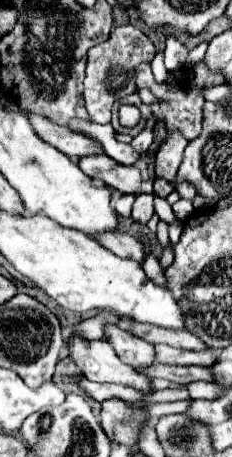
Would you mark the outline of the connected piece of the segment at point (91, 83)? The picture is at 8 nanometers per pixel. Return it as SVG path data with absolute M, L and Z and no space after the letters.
M120 25L112 31L112 35L104 41L98 43L96 47L92 47L88 51L88 67L86 67L86 79L84 79L84 101L86 101L86 109L92 117L92 121L96 123L110 123L112 119L112 105L116 101L120 101L122 97L130 95L136 91L136 67L140 63L150 63L156 55L156 49L152 45L152 41L148 39L148 35L144 35L140 29L136 29L134 25Z

